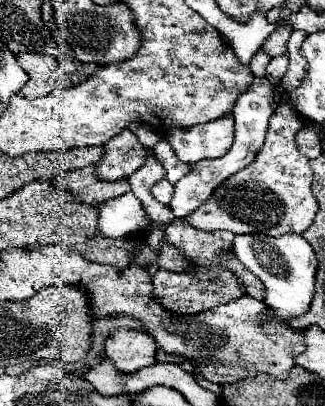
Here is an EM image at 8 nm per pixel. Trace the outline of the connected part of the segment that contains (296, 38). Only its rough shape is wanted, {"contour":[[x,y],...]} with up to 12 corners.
{"contour":[[295,30],[287,42],[289,70],[281,80],[283,90],[295,90],[307,72],[301,42],[309,34]]}

